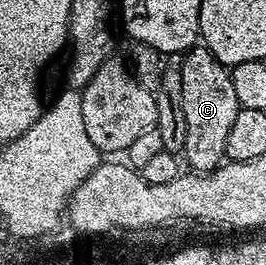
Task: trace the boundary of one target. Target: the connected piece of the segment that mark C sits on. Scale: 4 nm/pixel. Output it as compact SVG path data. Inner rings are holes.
M195 46L181 57L182 89L184 90L184 160L191 164L195 173L213 172L226 160L226 143L232 122L236 122L239 106L236 102L236 90L232 87L230 68L219 62L204 46Z

